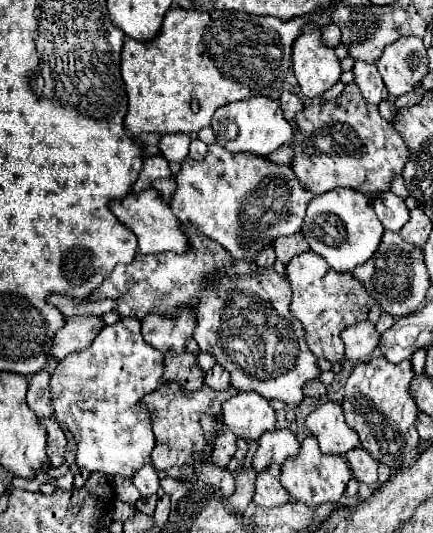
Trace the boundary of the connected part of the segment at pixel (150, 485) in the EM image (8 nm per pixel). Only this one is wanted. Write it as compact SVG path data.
M149 462L131 478L131 482L137 486L141 496L151 496L151 494L157 494L157 490L159 490L157 470Z

